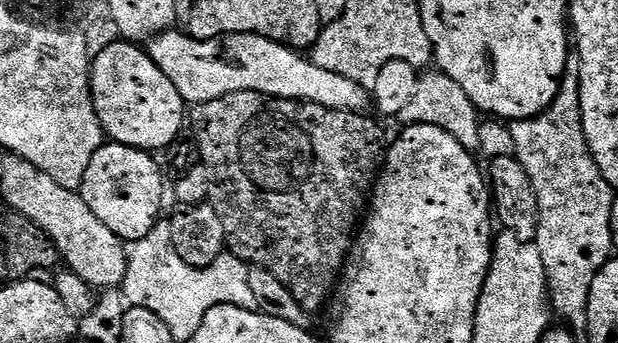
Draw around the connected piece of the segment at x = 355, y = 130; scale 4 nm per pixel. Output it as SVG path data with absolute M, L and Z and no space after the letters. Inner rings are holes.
M237 91L229 95L221 95L221 99L206 101L194 106L189 113L189 127L195 132L193 142L197 150L198 160L209 179L209 191L207 201L217 211L217 219L221 219L223 228L223 243L226 252L238 261L248 266L264 269L277 279L289 295L300 304L300 307L310 315L317 314L319 308L328 304L333 290L342 274L343 267L347 263L347 255L351 251L353 238L361 225L361 218L368 204L368 194L381 172L381 166L385 160L385 141L383 145L383 133L375 121L370 121L367 115L360 113L338 113L335 109L326 109L320 105L314 105L308 101L282 101L280 97L264 97L253 91Z

